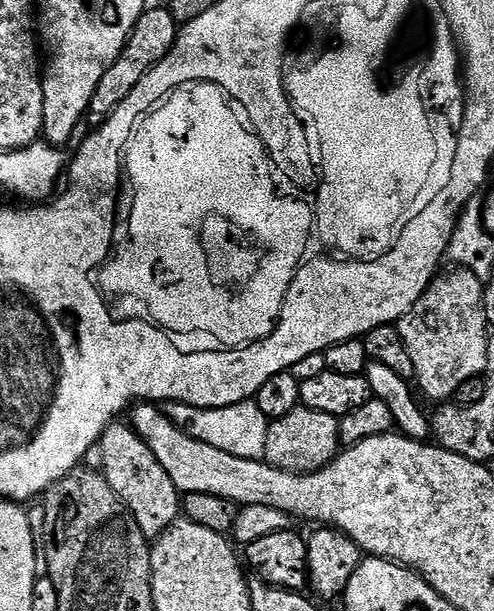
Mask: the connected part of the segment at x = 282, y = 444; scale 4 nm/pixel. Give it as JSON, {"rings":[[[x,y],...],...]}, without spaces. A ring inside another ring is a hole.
{"rings":[[[299,405],[294,412],[286,412],[286,416],[269,421],[263,461],[286,472],[312,474],[334,461],[341,449],[340,418],[330,412],[314,412],[314,408]]]}

